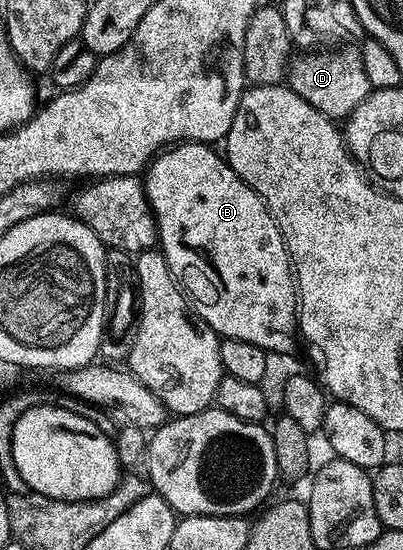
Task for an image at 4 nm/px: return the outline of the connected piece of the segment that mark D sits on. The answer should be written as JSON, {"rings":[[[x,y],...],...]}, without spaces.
{"rings":[[[326,48],[321,52],[302,52],[302,54],[293,59],[288,67],[288,85],[290,89],[296,92],[296,96],[300,96],[300,100],[308,100],[308,104],[312,104],[312,108],[316,108],[320,112],[324,112],[324,116],[328,116],[329,118],[335,120],[345,120],[349,118],[350,113],[354,111],[354,109],[363,102],[366,97],[370,94],[371,88],[368,84],[368,76],[364,73],[364,60],[362,59],[361,53],[357,49],[354,50],[330,50],[334,48]]]}

